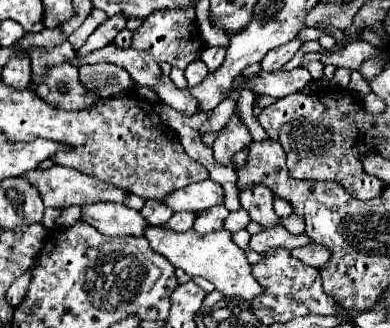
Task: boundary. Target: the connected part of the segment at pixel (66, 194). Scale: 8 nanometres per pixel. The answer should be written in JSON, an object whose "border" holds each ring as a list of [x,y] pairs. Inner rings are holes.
{"border":[[[52,166],[48,170],[30,170],[30,172],[22,174],[20,178],[28,180],[34,188],[38,188],[46,208],[66,208],[72,204],[88,206],[88,204],[96,204],[96,202],[122,202],[126,196],[126,192],[118,190],[118,186],[98,182],[96,178],[84,176],[82,172],[78,172],[74,168],[66,168],[66,166]]]}

